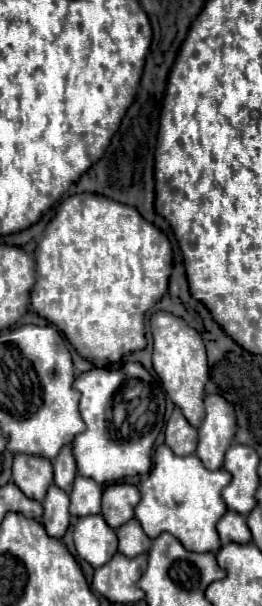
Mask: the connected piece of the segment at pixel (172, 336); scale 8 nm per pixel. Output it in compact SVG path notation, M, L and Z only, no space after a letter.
M156 312L150 318L150 328L154 336L154 370L160 378L161 386L170 400L182 410L184 418L198 428L204 418L204 386L210 379L210 368L206 362L206 350L200 334L192 330L182 318L168 312Z

